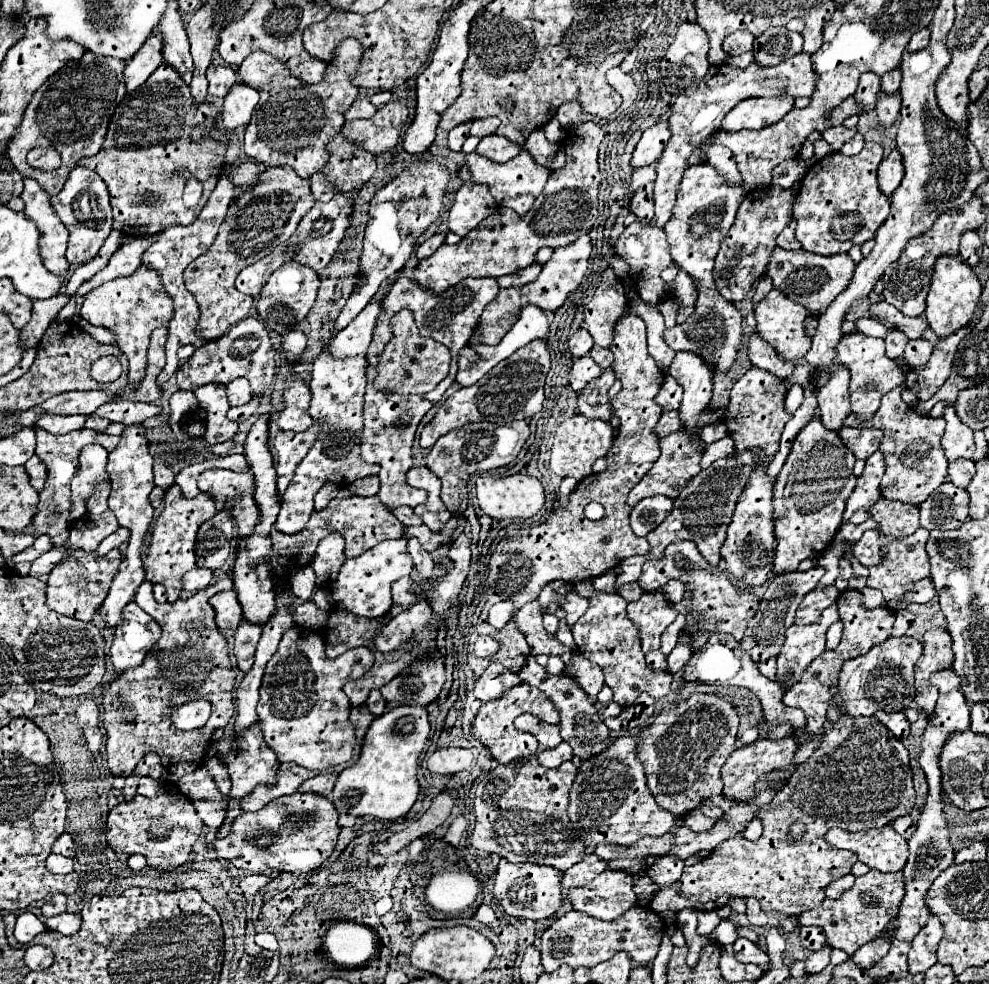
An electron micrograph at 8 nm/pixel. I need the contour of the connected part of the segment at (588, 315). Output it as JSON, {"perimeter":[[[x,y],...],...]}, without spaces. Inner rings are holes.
{"perimeter":[[[607,268],[601,276],[599,286],[593,292],[593,298],[585,306],[585,324],[595,344],[601,348],[609,348],[611,334],[617,318],[627,308],[625,288],[615,276],[613,268]]]}

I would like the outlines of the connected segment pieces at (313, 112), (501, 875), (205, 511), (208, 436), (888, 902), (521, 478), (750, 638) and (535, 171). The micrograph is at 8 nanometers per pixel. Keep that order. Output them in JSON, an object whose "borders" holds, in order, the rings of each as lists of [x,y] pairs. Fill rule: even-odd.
{"borders":[[[[347,38],[337,48],[335,60],[327,64],[321,84],[307,84],[307,90],[301,90],[297,78],[287,74],[287,68],[273,56],[265,52],[249,54],[241,66],[241,80],[259,92],[259,104],[253,110],[251,122],[243,138],[245,154],[259,164],[267,166],[291,166],[301,178],[309,178],[327,162],[329,154],[325,146],[339,134],[341,124],[345,122],[345,112],[353,104],[359,88],[351,84],[353,74],[361,62],[361,44]]],[[[507,860],[499,862],[495,872],[493,888],[497,904],[513,918],[519,920],[545,920],[555,916],[561,906],[561,872],[539,864],[511,864]]],[[[173,484],[165,492],[165,510],[155,522],[155,530],[151,534],[151,544],[147,548],[147,558],[143,560],[143,566],[147,574],[145,580],[149,580],[151,584],[163,584],[167,588],[169,602],[175,602],[181,596],[181,576],[195,568],[195,538],[199,526],[215,514],[215,502],[207,494],[199,494],[193,500],[185,500],[177,484]]],[[[205,384],[195,390],[199,406],[207,410],[207,429],[204,438],[211,445],[233,440],[237,434],[237,422],[231,422],[227,418],[227,410],[231,408],[225,398],[225,386],[217,384]]],[[[869,870],[865,876],[859,876],[855,880],[855,886],[847,890],[841,898],[837,900],[825,898],[817,908],[803,912],[798,917],[799,926],[821,926],[827,934],[827,944],[851,956],[859,946],[879,938],[887,930],[889,922],[899,912],[899,904],[903,896],[905,896],[903,872],[883,874],[877,870]]],[[[521,472],[513,474],[513,476],[503,476],[503,478],[479,476],[475,480],[475,492],[477,492],[475,494],[477,506],[481,508],[481,512],[495,520],[531,518],[543,508],[543,486],[539,484],[539,480],[531,478],[529,474],[521,474]]],[[[813,566],[811,570],[807,572],[781,572],[781,574],[775,574],[771,580],[769,580],[769,586],[763,594],[763,600],[761,600],[761,606],[757,610],[757,614],[753,616],[753,620],[749,622],[747,630],[745,630],[745,638],[741,642],[741,648],[745,648],[753,662],[763,662],[771,656],[777,656],[781,652],[781,646],[783,646],[783,640],[785,640],[785,630],[793,624],[793,618],[795,618],[795,610],[797,606],[801,604],[801,600],[805,598],[807,592],[811,592],[817,582],[821,580],[821,576],[825,574],[825,568],[821,566]]],[[[471,152],[471,154],[465,154],[465,162],[463,164],[469,168],[471,180],[475,184],[487,184],[489,190],[491,190],[491,196],[497,200],[497,204],[513,208],[519,216],[529,212],[529,208],[533,206],[535,198],[541,194],[547,178],[549,178],[549,170],[545,166],[539,166],[527,152],[521,152],[519,156],[515,156],[513,160],[509,160],[505,164],[495,164],[491,160],[483,158],[481,154]],[[507,172],[511,176],[507,176]]]]}

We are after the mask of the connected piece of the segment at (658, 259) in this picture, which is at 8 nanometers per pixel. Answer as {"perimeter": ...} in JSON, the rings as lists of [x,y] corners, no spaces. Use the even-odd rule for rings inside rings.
{"perimeter":[[[633,222],[629,224],[623,234],[619,236],[617,244],[615,244],[615,252],[617,256],[621,256],[627,264],[629,264],[629,274],[633,276],[635,284],[637,284],[637,290],[639,290],[639,296],[641,300],[647,304],[647,306],[655,306],[663,296],[665,296],[665,282],[659,278],[659,274],[673,264],[673,258],[669,254],[669,244],[665,240],[665,232],[663,228],[657,228],[655,224],[639,224],[639,222]]]}

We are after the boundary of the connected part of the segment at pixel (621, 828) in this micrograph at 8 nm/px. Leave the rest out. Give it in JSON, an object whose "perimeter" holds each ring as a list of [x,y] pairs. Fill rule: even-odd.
{"perimeter":[[[637,736],[615,738],[609,750],[581,764],[569,796],[569,818],[587,846],[597,846],[601,842],[627,846],[645,836],[659,838],[675,828],[679,816],[663,810],[647,788],[645,770],[637,758],[639,742],[641,738]]]}

